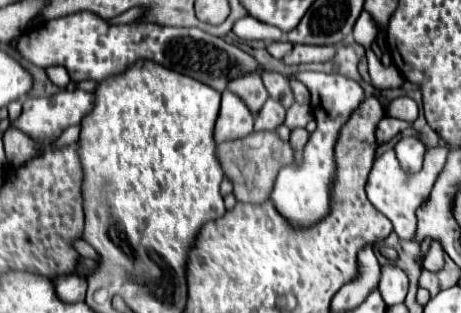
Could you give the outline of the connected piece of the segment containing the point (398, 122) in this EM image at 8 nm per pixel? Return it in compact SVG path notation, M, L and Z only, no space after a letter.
M384 117L378 125L378 141L390 141L394 135L398 135L400 131L406 131L412 123L410 121L402 121L402 119L394 119L394 117Z

